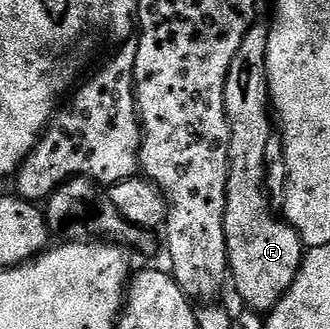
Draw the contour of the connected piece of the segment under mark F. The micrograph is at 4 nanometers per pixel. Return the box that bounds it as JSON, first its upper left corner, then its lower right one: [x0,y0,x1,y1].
[224,25,304,312]

